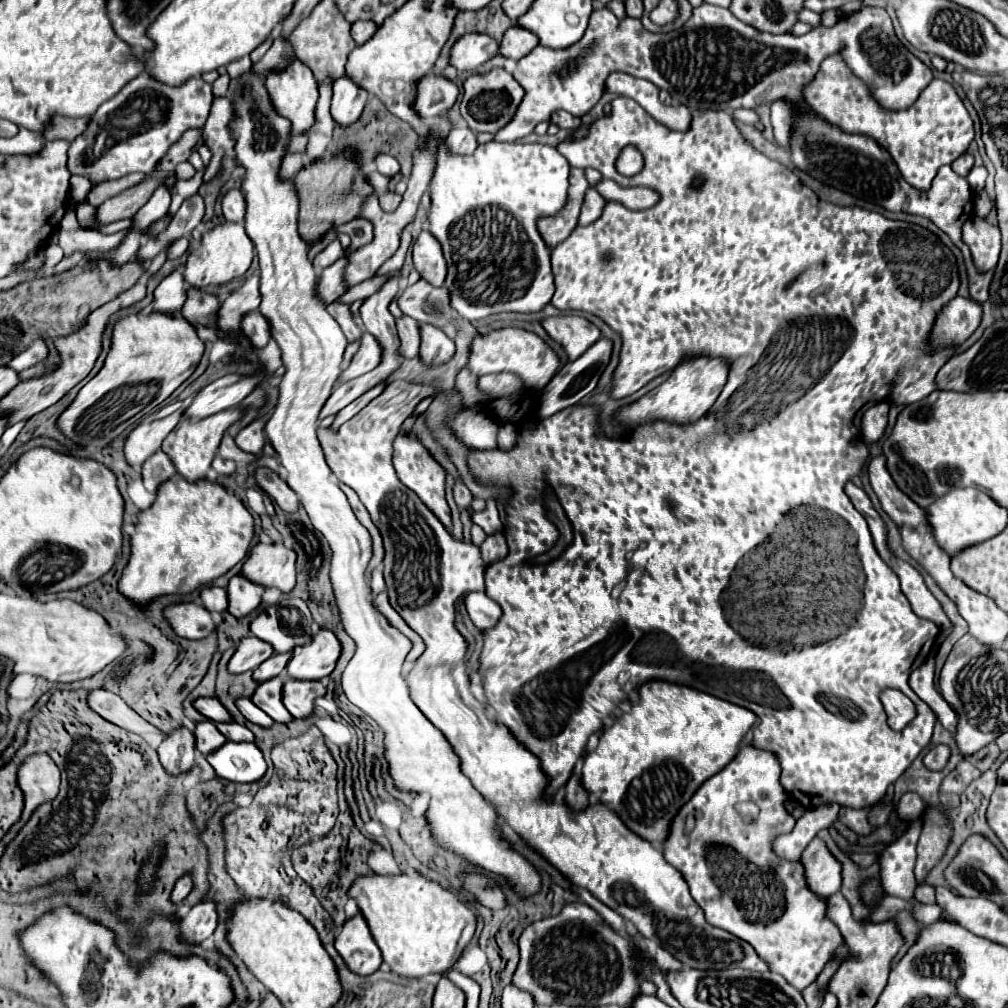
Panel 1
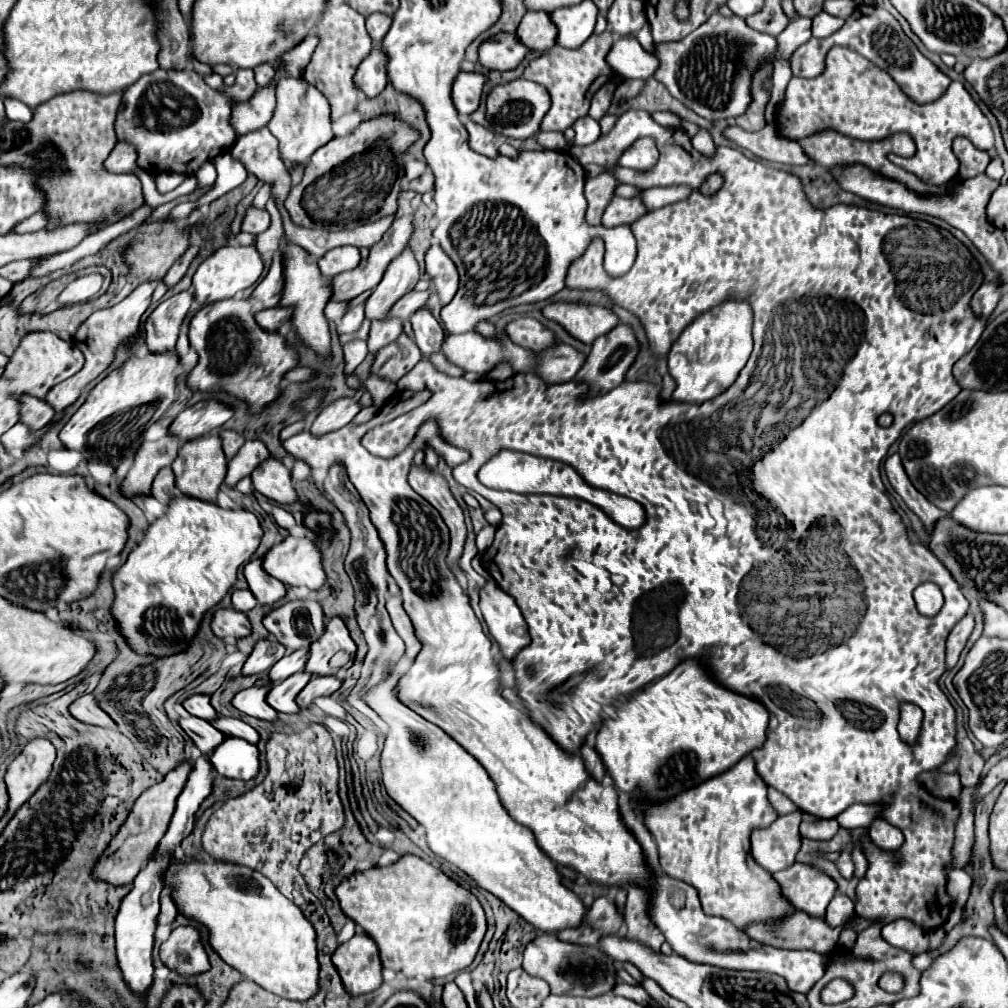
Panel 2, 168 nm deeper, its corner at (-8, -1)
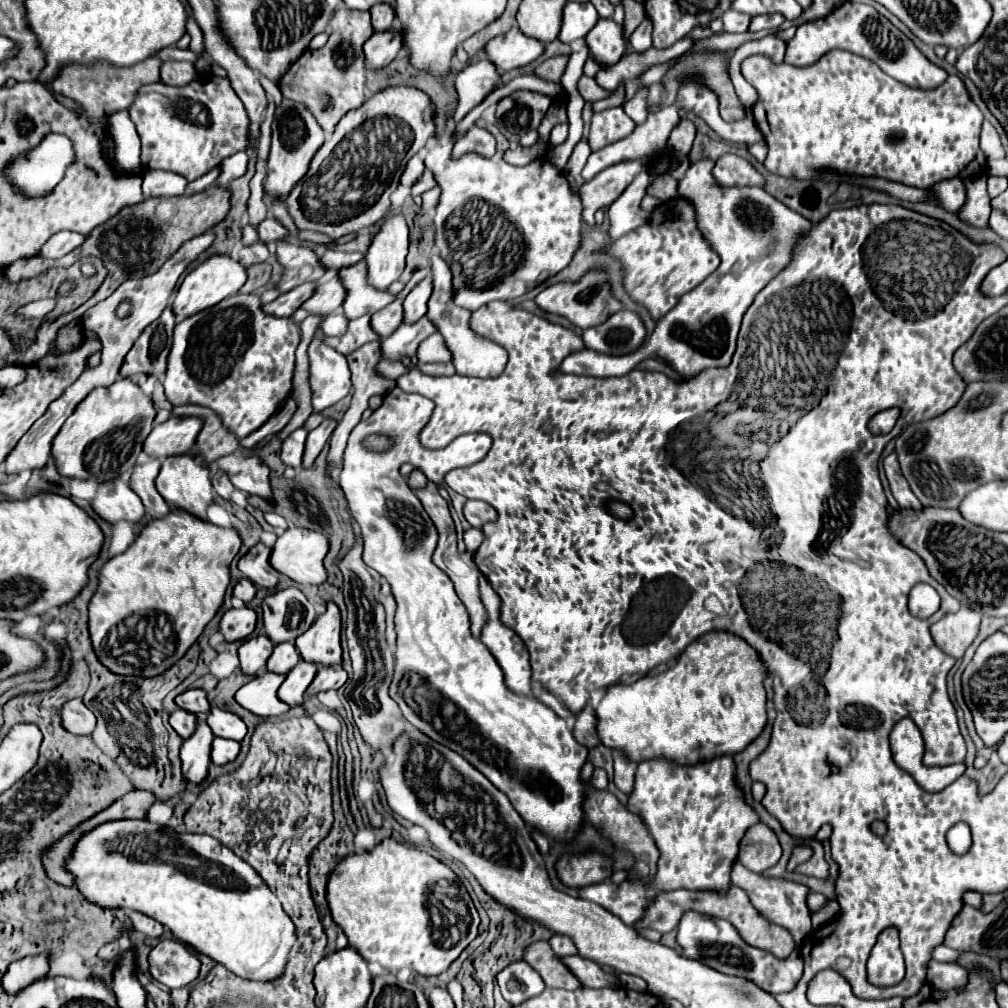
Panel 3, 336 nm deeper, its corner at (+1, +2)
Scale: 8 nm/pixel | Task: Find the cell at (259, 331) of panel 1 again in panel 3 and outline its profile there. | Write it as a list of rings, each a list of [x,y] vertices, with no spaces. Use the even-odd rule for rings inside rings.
[[[307,283],[297,289],[291,289],[289,293],[279,295],[275,301],[263,305],[263,313],[273,315],[273,317],[291,317],[293,311],[299,309],[311,297],[313,289],[315,289],[315,283]]]

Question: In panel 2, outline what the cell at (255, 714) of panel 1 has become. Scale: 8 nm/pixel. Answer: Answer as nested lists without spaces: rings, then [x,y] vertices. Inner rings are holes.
[[[252,686],[252,688],[240,690],[234,696],[232,704],[240,712],[244,712],[244,714],[248,714],[252,718],[260,718],[260,720],[274,722],[274,720],[278,720],[278,712],[266,702],[266,694],[270,692],[270,688],[272,686]]]

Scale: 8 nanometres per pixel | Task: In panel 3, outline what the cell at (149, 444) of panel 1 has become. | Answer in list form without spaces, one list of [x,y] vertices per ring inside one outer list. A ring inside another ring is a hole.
[[[123,477],[99,485],[97,497],[93,499],[93,509],[99,517],[111,523],[117,523],[121,519],[137,523],[145,515],[139,495],[129,487],[129,481],[125,481]]]

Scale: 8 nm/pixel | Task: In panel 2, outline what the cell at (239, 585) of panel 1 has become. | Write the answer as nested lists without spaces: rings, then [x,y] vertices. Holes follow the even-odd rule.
[[[262,558],[250,560],[244,566],[244,576],[248,580],[248,586],[250,586],[252,594],[256,596],[256,600],[260,604],[276,604],[286,594],[284,584],[280,580],[272,578],[272,576],[268,576],[268,572],[264,572]]]

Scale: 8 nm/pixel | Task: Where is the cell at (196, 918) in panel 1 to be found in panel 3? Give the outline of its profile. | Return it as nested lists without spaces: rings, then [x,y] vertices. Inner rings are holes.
[[[165,939],[159,941],[149,953],[149,971],[153,979],[167,985],[169,989],[179,989],[189,985],[199,977],[199,959],[179,941]]]

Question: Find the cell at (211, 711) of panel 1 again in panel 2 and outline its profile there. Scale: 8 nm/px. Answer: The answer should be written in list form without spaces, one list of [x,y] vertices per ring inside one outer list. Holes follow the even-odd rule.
[[[194,694],[194,696],[190,696],[188,700],[182,702],[182,706],[184,706],[192,716],[198,716],[198,718],[202,718],[202,720],[214,720],[214,718],[218,716],[216,710],[214,710],[212,704],[210,704],[210,696],[206,696],[206,694]]]

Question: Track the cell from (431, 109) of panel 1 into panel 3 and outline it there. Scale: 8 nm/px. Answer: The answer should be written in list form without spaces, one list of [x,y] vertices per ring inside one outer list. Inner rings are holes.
[[[481,59],[479,63],[467,65],[455,75],[455,89],[457,89],[457,109],[453,113],[453,119],[459,123],[475,105],[479,105],[485,95],[495,87],[495,65],[487,59]]]

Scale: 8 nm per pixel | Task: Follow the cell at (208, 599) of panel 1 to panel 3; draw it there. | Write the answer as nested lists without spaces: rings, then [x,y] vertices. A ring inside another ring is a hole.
[[[243,577],[243,579],[233,587],[233,597],[241,599],[243,603],[249,603],[249,601],[253,599],[255,591],[257,591],[257,587],[251,585],[251,581],[245,581],[245,577]]]

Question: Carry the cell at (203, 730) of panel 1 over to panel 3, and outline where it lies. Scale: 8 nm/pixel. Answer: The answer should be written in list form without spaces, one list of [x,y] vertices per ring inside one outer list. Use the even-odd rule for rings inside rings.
[[[183,709],[173,711],[171,717],[169,717],[169,723],[171,723],[171,727],[173,727],[183,739],[189,739],[189,737],[195,733],[195,729],[197,729],[197,717],[191,715],[191,713],[187,713],[187,711],[183,711]]]

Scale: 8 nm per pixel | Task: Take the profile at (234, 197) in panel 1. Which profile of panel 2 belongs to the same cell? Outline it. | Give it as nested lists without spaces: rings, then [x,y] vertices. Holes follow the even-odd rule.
[[[250,208],[242,222],[242,230],[250,234],[260,234],[268,230],[268,226],[270,226],[270,214],[264,210],[256,210],[256,208]]]

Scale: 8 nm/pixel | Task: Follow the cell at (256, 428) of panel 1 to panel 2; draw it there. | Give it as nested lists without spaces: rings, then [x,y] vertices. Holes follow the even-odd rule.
[[[248,440],[240,448],[240,452],[230,460],[230,470],[226,474],[224,484],[228,488],[234,488],[242,478],[250,476],[252,470],[266,458],[270,458],[270,452],[266,450],[266,446],[262,442],[258,442],[258,440]]]

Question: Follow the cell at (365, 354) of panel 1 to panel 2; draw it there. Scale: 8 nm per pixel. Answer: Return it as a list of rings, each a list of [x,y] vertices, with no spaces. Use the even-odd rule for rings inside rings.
[[[382,318],[372,322],[372,330],[368,336],[368,350],[376,352],[386,344],[394,342],[402,334],[402,320],[396,318]]]

